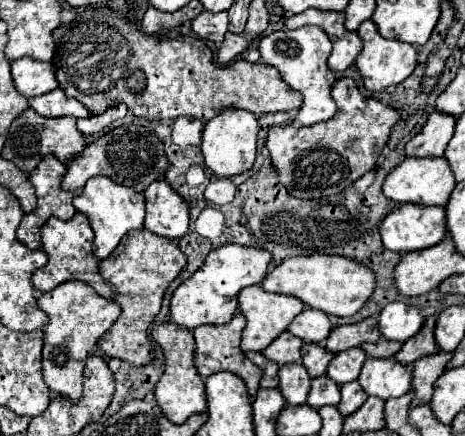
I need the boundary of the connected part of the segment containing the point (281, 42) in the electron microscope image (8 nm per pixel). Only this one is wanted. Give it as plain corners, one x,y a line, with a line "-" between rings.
306,26
298,30
282,28
278,32
262,36
258,42
258,50
260,50
260,60
264,64
274,66
280,72
282,80
304,96
304,104
294,118
298,126
312,126
336,114
336,104
330,96
330,84
326,80
326,72
328,72
326,58
332,50
332,42
324,30
320,30
318,26

